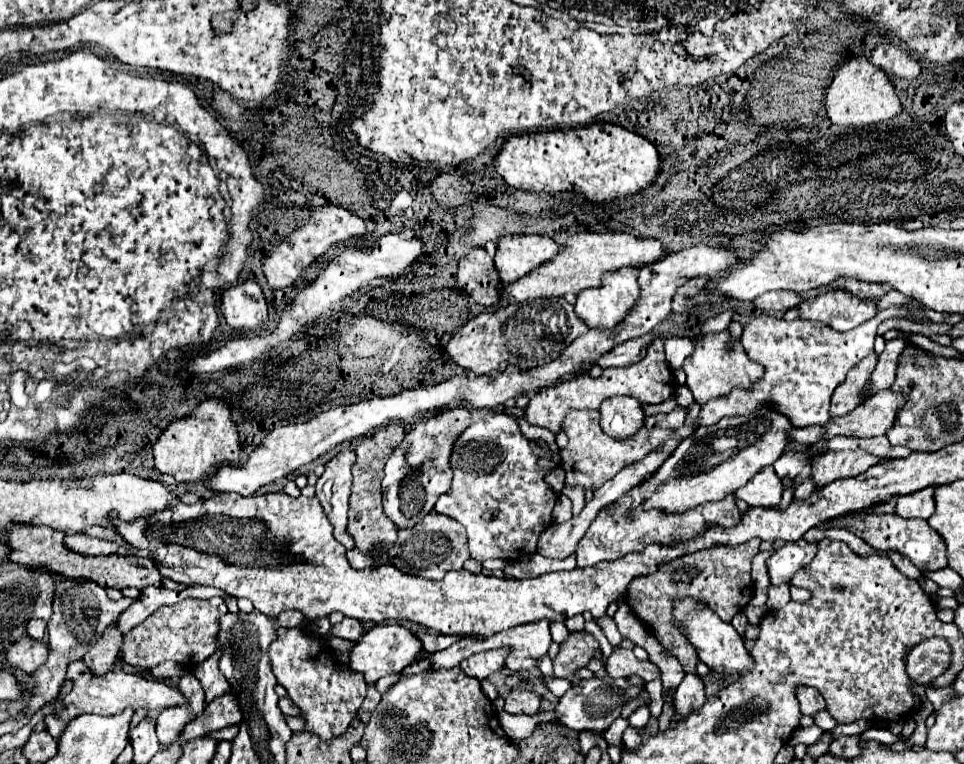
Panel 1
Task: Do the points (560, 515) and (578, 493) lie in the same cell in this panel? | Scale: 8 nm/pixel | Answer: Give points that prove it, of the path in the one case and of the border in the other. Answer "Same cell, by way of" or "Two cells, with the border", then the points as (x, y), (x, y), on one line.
Two cells, with the border (561, 493), (565, 494), (572, 501), (573, 517)

